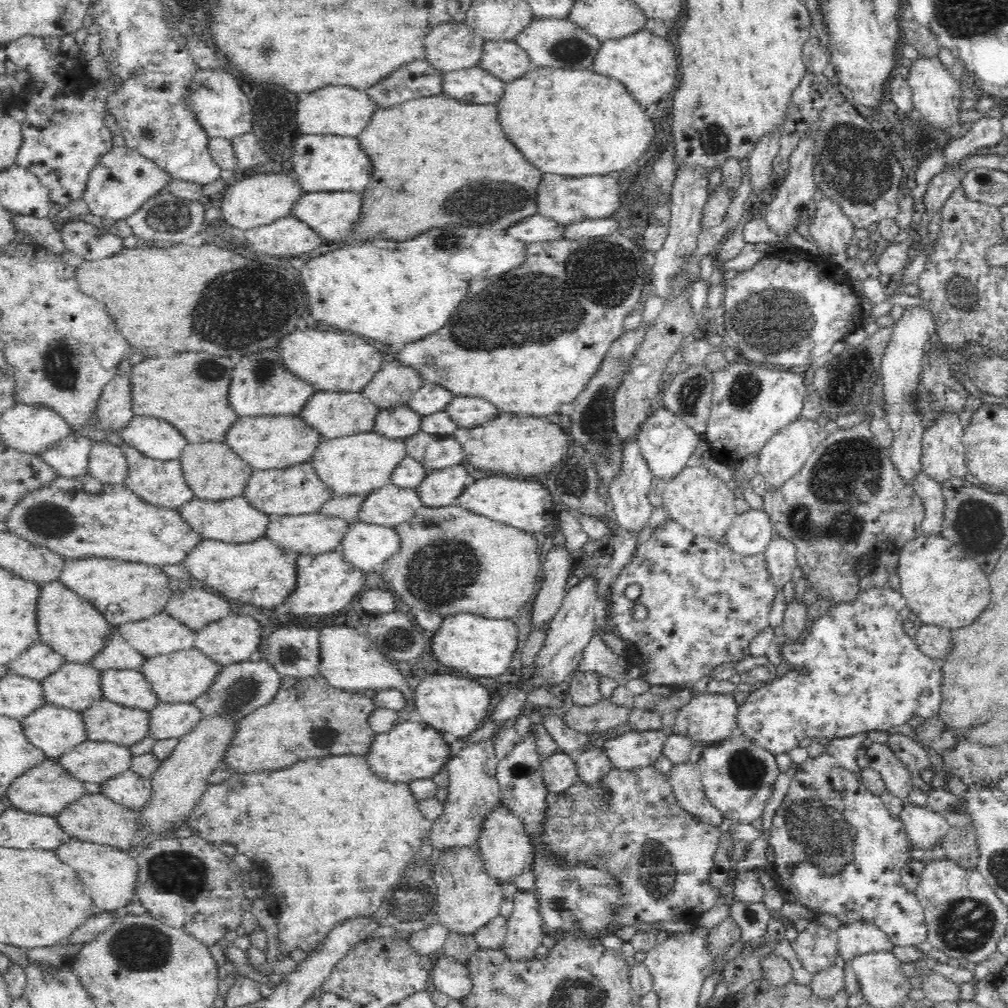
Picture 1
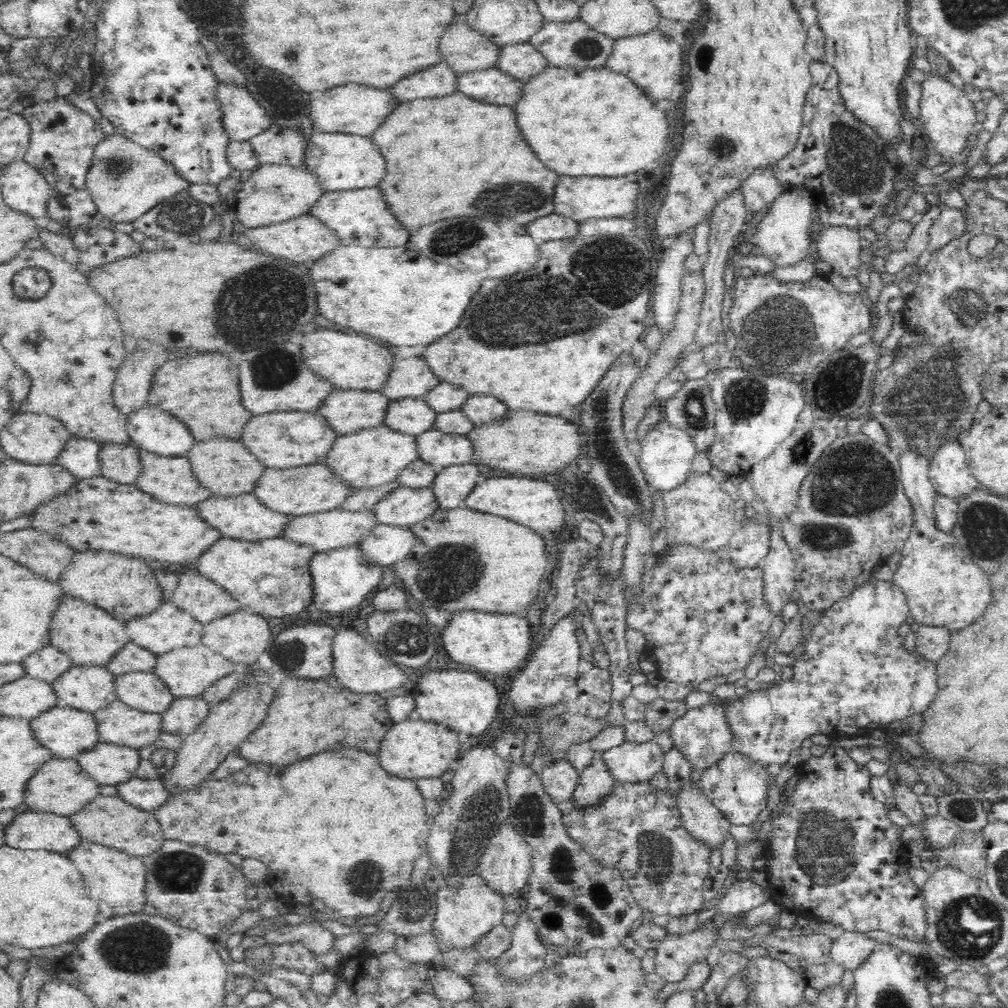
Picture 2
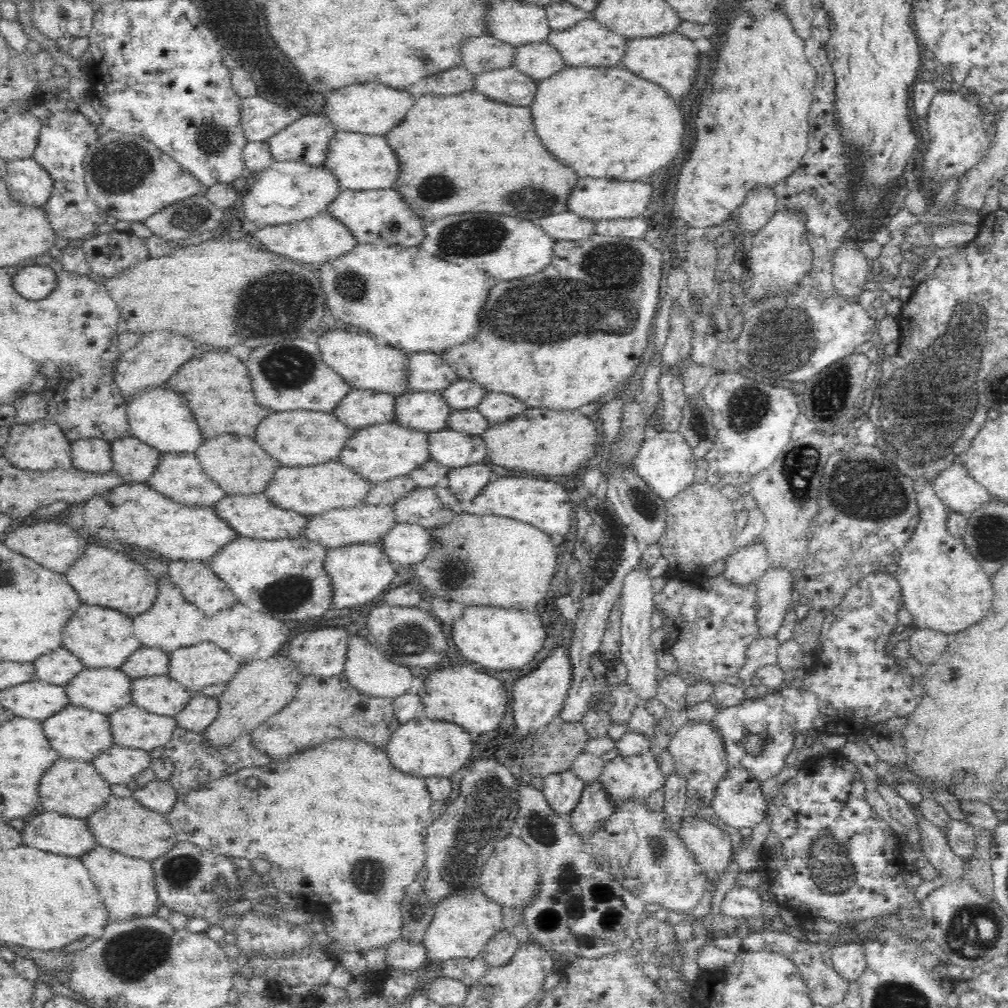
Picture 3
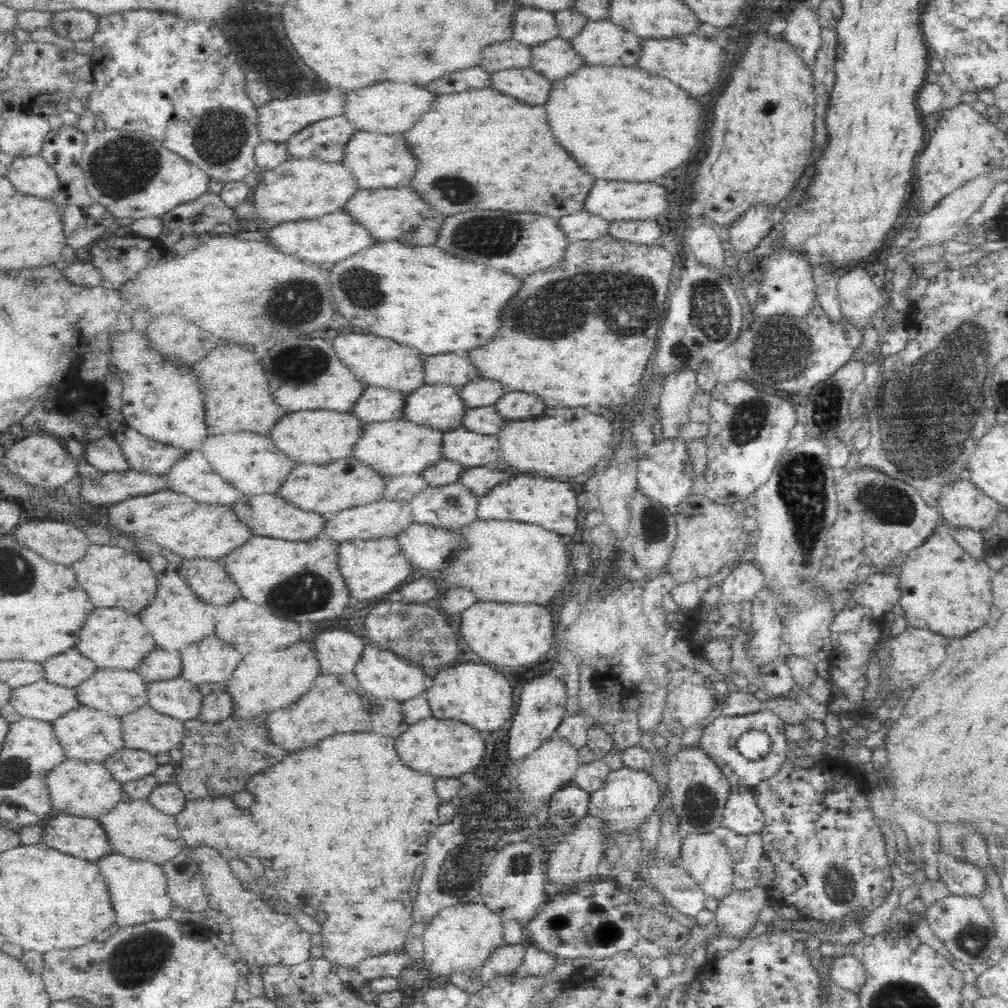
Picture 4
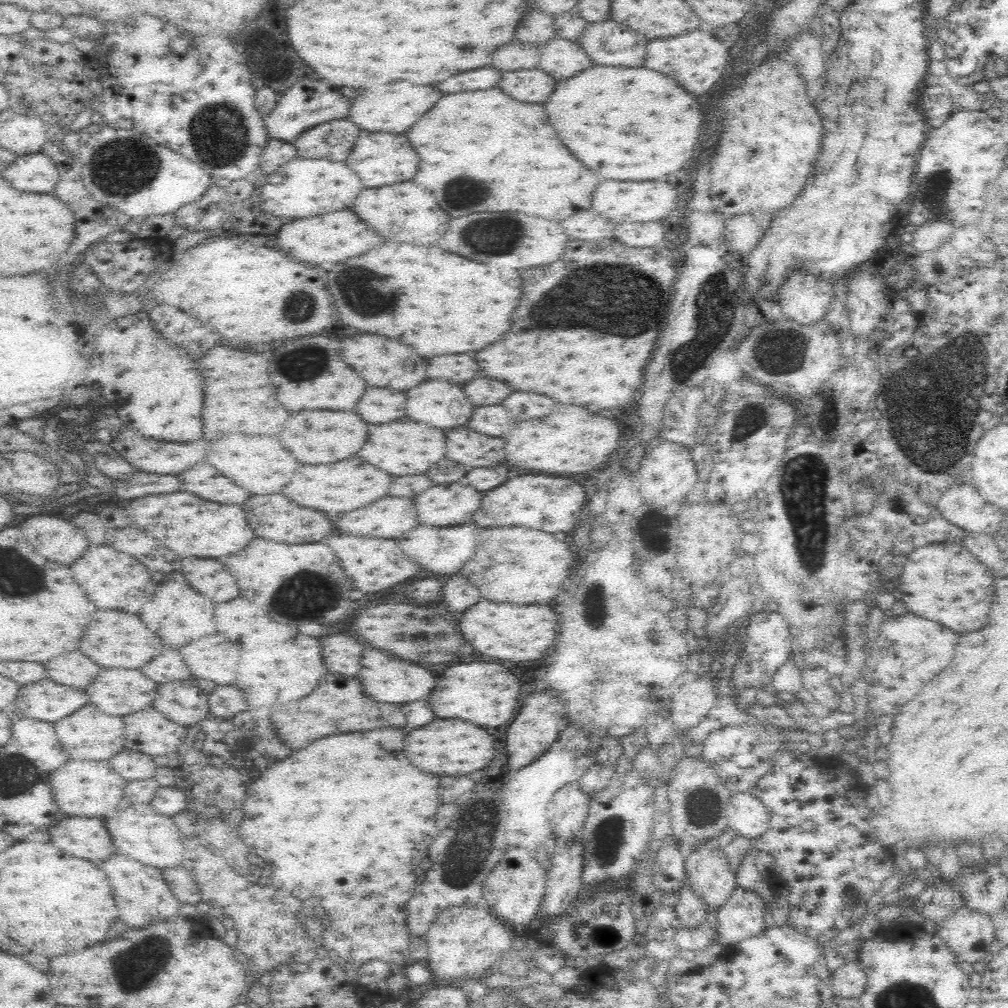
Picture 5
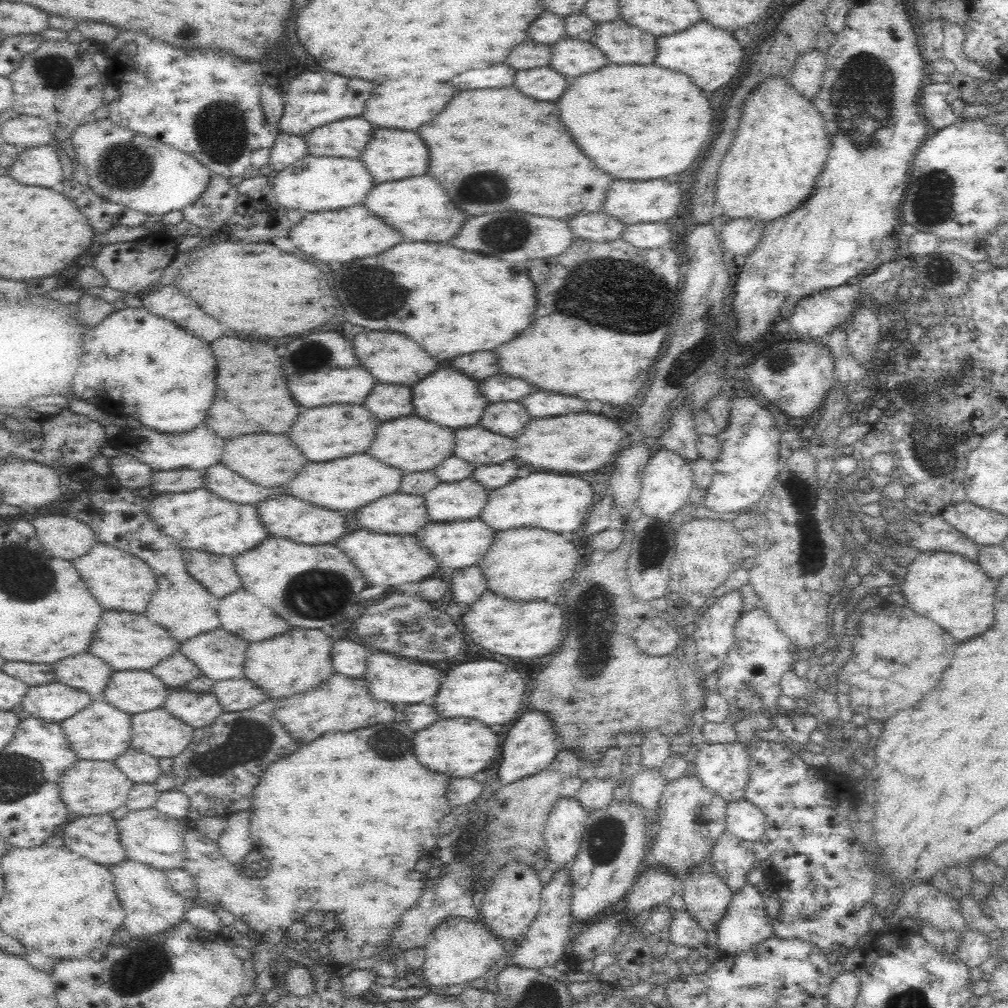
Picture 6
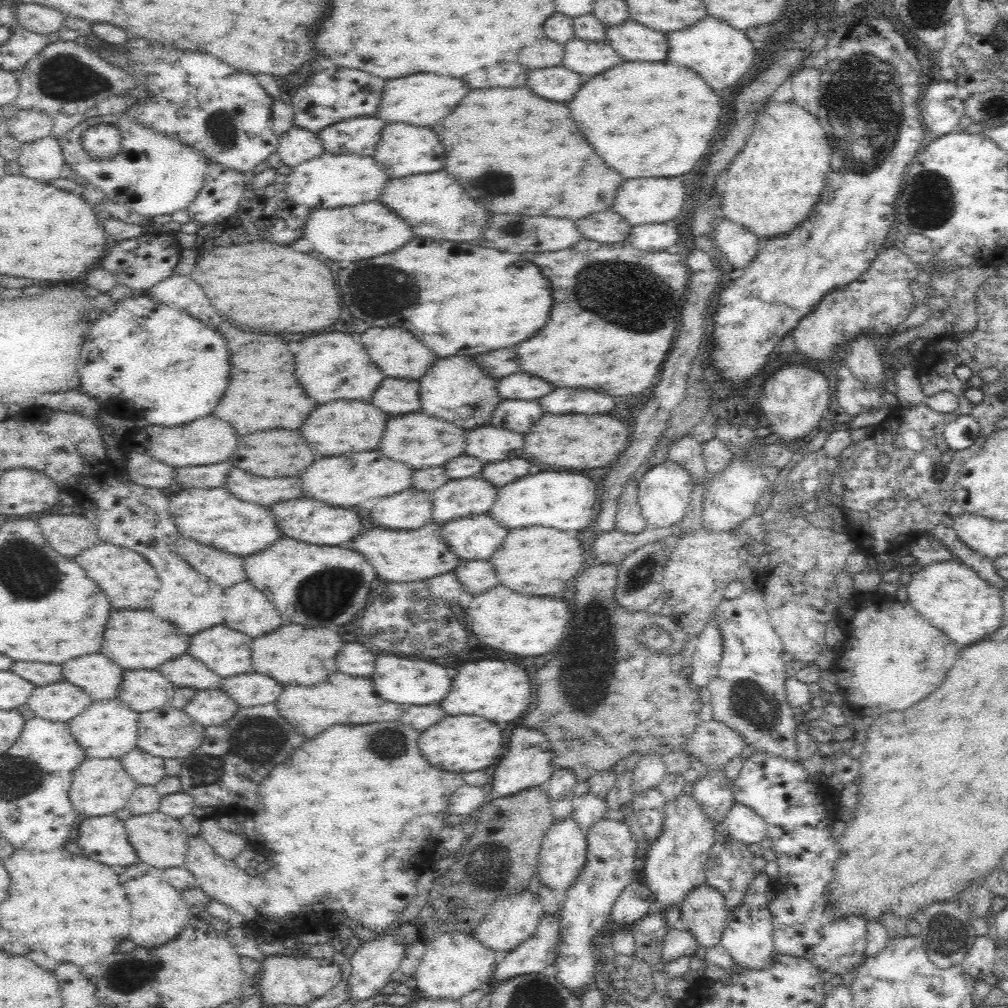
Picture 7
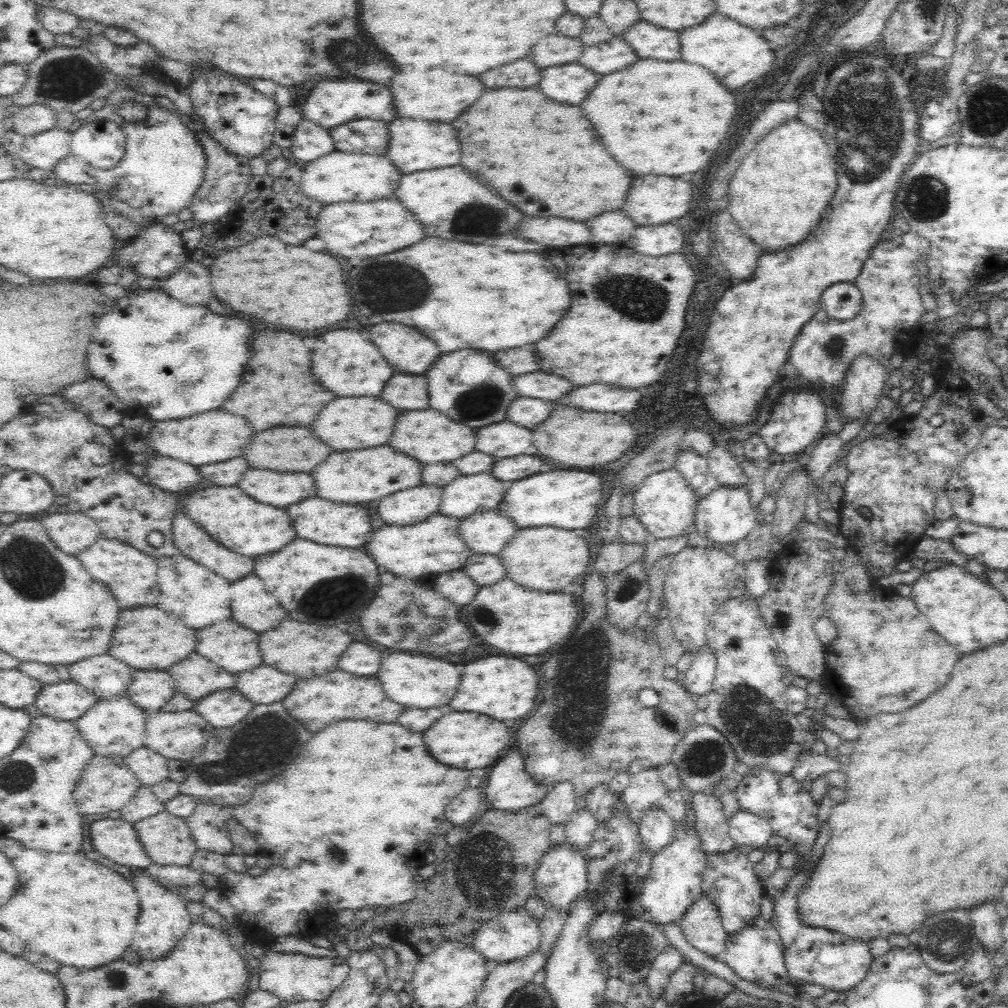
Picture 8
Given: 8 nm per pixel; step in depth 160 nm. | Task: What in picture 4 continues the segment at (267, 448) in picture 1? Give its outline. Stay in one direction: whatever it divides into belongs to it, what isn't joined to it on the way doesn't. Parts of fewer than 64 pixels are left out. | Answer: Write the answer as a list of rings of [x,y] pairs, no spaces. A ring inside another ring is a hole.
[[[292,412],[272,430],[276,444],[294,460],[304,464],[326,464],[352,454],[356,442],[364,436],[364,424],[354,414],[346,412]]]

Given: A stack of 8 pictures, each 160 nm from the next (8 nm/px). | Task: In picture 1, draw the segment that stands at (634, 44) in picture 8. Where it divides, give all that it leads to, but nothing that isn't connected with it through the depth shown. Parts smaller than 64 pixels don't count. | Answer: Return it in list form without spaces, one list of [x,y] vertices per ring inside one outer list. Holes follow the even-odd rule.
[[[568,18],[535,19],[522,34],[516,36],[516,43],[528,51],[535,67],[592,69],[603,41],[592,36]]]

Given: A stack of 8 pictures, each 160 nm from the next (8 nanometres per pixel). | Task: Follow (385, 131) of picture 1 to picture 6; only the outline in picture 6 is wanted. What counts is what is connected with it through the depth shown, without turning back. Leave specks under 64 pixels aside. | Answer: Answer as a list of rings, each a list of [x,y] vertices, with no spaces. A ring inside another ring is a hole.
[[[496,88],[496,90],[474,90],[460,92],[454,96],[444,112],[440,112],[432,122],[418,128],[424,144],[430,152],[428,172],[434,176],[440,186],[446,190],[450,202],[466,212],[468,217],[488,214],[496,210],[496,204],[504,204],[518,212],[528,212],[534,216],[550,216],[556,220],[570,220],[578,214],[596,212],[604,204],[604,196],[612,178],[606,172],[600,172],[592,160],[588,160],[578,146],[568,136],[566,128],[560,124],[554,104],[528,100],[516,88]],[[490,182],[486,190],[482,184]],[[480,190],[486,196],[480,198]],[[500,190],[500,196],[498,196]],[[494,192],[494,200],[500,200],[492,206],[490,194]]]

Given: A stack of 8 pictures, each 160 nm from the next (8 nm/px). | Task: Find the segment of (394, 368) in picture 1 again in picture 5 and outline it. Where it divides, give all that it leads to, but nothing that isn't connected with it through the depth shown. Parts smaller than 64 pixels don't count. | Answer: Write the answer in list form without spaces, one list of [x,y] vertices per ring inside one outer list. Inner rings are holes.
[[[472,354],[428,358],[427,372],[430,380],[446,381],[460,386],[470,382],[475,376],[482,375]]]

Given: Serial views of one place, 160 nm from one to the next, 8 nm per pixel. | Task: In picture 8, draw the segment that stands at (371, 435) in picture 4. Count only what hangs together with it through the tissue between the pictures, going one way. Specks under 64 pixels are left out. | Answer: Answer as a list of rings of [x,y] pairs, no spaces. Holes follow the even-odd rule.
[[[432,409],[416,410],[416,412],[406,412],[398,416],[394,424],[394,432],[388,440],[388,446],[394,452],[402,452],[406,456],[412,456],[420,464],[447,463],[458,460],[461,456],[466,456],[474,451],[476,438],[473,429],[464,424],[456,424],[454,420],[448,420],[446,416]]]

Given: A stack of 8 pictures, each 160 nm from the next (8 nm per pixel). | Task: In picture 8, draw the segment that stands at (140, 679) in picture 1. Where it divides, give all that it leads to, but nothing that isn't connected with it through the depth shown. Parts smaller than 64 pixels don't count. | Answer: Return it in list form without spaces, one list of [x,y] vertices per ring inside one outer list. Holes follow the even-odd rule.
[[[235,688],[212,692],[194,704],[192,710],[214,728],[228,728],[240,722],[253,708]]]

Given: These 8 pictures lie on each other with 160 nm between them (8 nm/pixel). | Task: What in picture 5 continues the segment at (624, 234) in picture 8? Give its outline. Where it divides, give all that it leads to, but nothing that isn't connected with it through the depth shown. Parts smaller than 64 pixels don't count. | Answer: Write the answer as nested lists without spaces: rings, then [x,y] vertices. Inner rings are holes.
[[[590,210],[566,218],[562,222],[562,226],[570,240],[600,241],[614,237],[615,233],[615,226],[612,221],[602,218]]]

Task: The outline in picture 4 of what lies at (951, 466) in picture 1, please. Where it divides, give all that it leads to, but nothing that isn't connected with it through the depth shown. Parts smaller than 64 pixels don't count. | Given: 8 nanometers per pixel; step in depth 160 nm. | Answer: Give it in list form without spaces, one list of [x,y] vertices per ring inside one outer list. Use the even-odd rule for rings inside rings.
[[[967,476],[946,484],[936,496],[936,505],[951,527],[964,527],[976,532],[990,528],[1003,509]]]

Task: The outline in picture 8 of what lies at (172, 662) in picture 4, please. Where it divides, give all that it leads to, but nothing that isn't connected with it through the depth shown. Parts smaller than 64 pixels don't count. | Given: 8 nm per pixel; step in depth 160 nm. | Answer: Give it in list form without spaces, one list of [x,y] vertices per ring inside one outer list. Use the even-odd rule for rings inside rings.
[[[196,652],[172,664],[166,672],[174,679],[177,690],[194,704],[212,692],[232,689],[236,682],[235,674],[225,671]]]

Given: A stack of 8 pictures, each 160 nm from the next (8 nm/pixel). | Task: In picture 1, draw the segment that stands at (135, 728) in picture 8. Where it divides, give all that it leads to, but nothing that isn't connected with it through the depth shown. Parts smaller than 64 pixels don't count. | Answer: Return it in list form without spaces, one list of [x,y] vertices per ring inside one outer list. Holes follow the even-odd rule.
[[[48,704],[25,716],[21,723],[30,743],[44,751],[47,758],[58,759],[88,740],[80,710]]]

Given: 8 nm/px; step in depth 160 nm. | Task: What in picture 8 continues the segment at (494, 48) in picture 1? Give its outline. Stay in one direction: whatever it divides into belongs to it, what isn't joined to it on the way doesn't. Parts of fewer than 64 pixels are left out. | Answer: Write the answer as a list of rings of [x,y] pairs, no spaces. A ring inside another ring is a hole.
[[[614,36],[610,41],[592,46],[583,45],[582,54],[577,62],[582,63],[582,67],[594,71],[598,76],[604,76],[624,66],[634,64],[638,59],[638,55],[632,51],[622,37]]]

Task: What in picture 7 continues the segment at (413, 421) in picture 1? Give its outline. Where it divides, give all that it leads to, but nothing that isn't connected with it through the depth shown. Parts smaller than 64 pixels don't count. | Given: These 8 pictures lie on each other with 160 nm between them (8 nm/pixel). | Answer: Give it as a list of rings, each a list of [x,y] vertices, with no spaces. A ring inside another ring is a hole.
[[[452,356],[438,360],[420,378],[420,406],[426,414],[452,422],[460,428],[476,428],[488,425],[492,410],[498,406],[500,395],[496,391],[496,380],[487,376],[472,360],[464,356]]]

